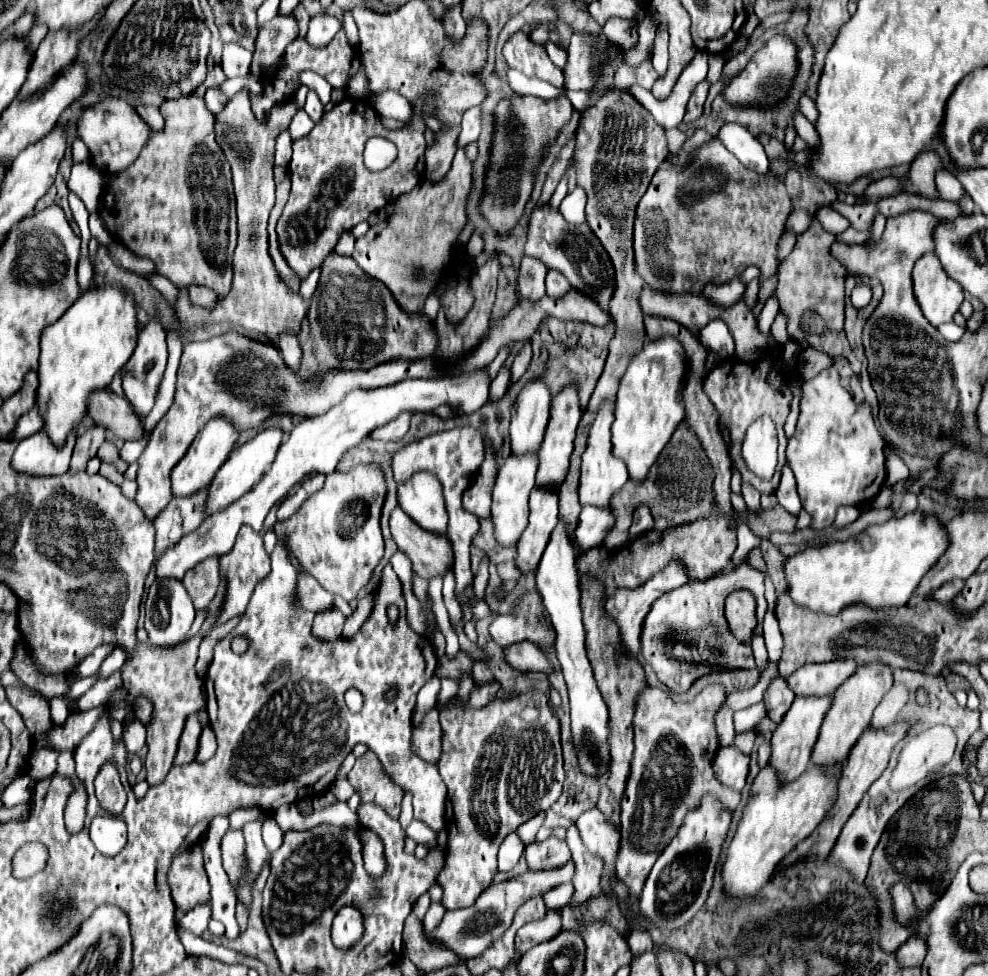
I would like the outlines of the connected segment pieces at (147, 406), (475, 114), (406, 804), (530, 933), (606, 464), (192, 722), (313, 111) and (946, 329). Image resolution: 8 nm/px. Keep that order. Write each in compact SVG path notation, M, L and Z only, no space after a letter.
M150 316L146 328L138 336L136 350L134 350L132 358L128 360L126 370L124 370L124 376L122 376L124 394L130 400L130 404L138 410L140 416L148 416L148 412L156 404L156 396L158 396L160 382L164 378L166 362L168 362L168 348L166 348L166 332L164 332L162 318L160 316Z
M470 108L464 112L461 122L462 130L458 136L458 148L466 146L468 142L476 142L480 134L480 108Z
M406 792L406 794L404 794L404 800L402 800L402 814L400 814L400 818L398 818L402 830L406 830L406 828L410 826L412 818L414 818L414 816L412 816L412 796Z
M548 910L546 918L536 920L536 922L528 922L526 926L522 926L516 932L514 944L516 944L516 952L522 958L527 950L536 946L538 942L543 942L556 936L556 932L560 932L560 916L554 910Z
M604 402L598 410L596 420L592 422L590 436L588 436L588 446L586 452L582 454L582 472L580 472L580 506L598 506L598 508L608 508L612 496L616 490L620 490L628 482L628 470L626 464L618 458L612 456L612 444L610 444L610 426L612 426L612 412L614 406Z
M198 714L188 716L188 728L184 728L184 736L180 738L180 748L176 752L174 764L188 764L196 760L198 744L200 744L200 732L202 726L198 722Z
M310 88L310 92L308 92L308 98L306 98L306 106L304 106L304 110L308 112L308 116L310 116L314 122L320 120L322 112L324 112L322 102L320 102L320 98L318 98L318 94L316 94L314 88Z
M946 322L946 324L942 324L942 326L938 328L938 332L940 332L946 340L958 340L958 338L964 334L964 330L966 330L966 328L962 328L962 326L954 324L954 322Z

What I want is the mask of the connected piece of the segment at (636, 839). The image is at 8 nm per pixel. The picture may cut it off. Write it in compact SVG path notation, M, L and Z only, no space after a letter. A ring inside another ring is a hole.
M724 684L706 686L690 702L674 702L666 692L652 686L638 696L634 714L634 764L620 802L620 850L616 860L618 880L628 888L632 902L640 898L654 862L676 836L686 814L698 808L706 792L714 794L730 810L740 802L740 792L732 792L712 774L712 758L718 752L714 716L724 700ZM656 764L658 774L652 774Z

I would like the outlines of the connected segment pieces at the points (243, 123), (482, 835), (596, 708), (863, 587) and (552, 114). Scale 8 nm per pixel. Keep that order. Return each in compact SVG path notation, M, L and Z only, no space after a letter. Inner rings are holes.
M240 90L234 94L222 112L214 116L216 140L226 154L226 160L232 166L234 176L234 194L238 206L238 246L234 252L234 282L232 290L216 300L212 310L200 308L190 302L186 290L180 290L180 298L176 304L180 326L184 330L192 330L198 326L230 322L234 326L246 326L250 330L260 330L270 336L272 342L278 342L280 332L286 328L290 334L300 330L300 320L308 312L308 302L290 292L286 284L278 278L272 258L268 254L268 214L274 206L274 138L284 126L288 128L292 116L296 114L296 106L291 101L276 104L270 111L267 122L258 122L250 108L248 90Z
M528 690L526 694L520 694L518 698L512 698L512 700L506 700L506 702L496 702L492 706L484 706L482 710L460 710L456 706L452 708L442 708L440 710L440 724L442 724L442 730L444 730L444 736L442 736L442 756L438 760L438 768L440 768L440 776L448 788L448 804L446 804L446 826L448 826L448 848L446 848L446 858L444 858L444 868L438 876L440 884L444 884L444 892L446 892L446 908L448 910L456 910L456 908L466 908L466 906L472 906L476 902L476 898L480 896L480 892L484 888L488 888L488 884L492 884L492 878L496 874L496 852L498 852L498 846L500 842L510 834L514 832L520 824L528 822L530 818L534 818L538 812L542 810L548 810L556 798L562 794L562 784L564 784L564 760L562 760L562 746L560 746L560 724L558 724L558 718L554 716L552 712L552 706L548 702L548 696L540 690ZM474 808L492 808L492 826L484 826L480 822L480 818L474 816Z
M558 520L546 552L536 570L536 584L542 594L546 612L550 614L550 622L556 630L556 652L562 664L562 672L566 678L569 696L571 732L574 736L574 746L578 750L580 768L588 776L600 776L608 770L608 708L600 696L598 684L594 680L592 664L586 654L586 630L582 622L580 608L580 588L576 574L576 550L568 536L568 522Z
M920 512L892 518L884 524L872 524L860 534L844 540L844 542L830 542L824 546L806 546L802 552L788 556L784 562L784 576L788 584L788 594L796 606L808 608L812 612L822 614L838 614L844 606L850 604L864 604L870 608L884 608L884 606L906 606L912 590L920 582L920 578L932 568L938 560L940 552L946 548L946 532L942 524L934 516L926 516Z
M506 96L494 106L494 134L490 148L490 162L486 166L486 188L480 200L480 214L492 226L492 230L506 238L524 214L524 206L530 200L536 184L540 164L546 160L548 148L556 142L558 132L572 118L572 104L566 96L554 100L542 100L536 96Z

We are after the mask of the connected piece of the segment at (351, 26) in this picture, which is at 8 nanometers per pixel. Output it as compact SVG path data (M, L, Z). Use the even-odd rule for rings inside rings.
M344 12L344 32L346 32L346 36L348 36L348 42L354 46L354 48L358 48L358 44L360 44L360 36L358 36L358 26L356 26L356 22L352 20L352 16L350 16L350 12Z

